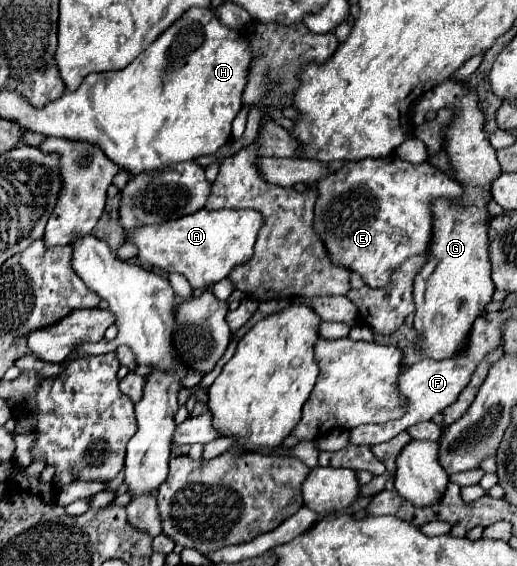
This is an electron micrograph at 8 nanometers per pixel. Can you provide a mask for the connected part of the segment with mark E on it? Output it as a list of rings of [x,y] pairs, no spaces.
[[[395,155],[383,159],[363,159],[357,163],[349,161],[335,175],[319,181],[317,189],[319,199],[315,205],[315,229],[319,237],[327,245],[333,261],[337,265],[343,263],[351,271],[359,273],[369,287],[387,287],[393,273],[403,265],[405,259],[427,253],[433,231],[431,203],[435,199],[449,199],[455,203],[463,197],[463,187],[431,163],[411,165]]]

